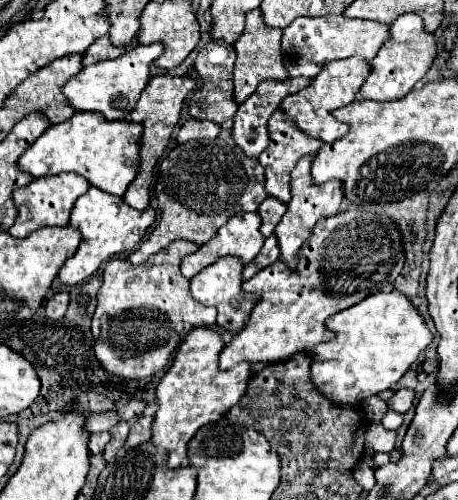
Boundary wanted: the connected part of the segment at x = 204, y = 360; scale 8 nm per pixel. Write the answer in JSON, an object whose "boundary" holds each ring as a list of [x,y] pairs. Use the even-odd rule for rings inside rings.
{"boundary":[[[193,329],[189,337],[181,343],[181,347],[175,353],[173,365],[157,385],[155,397],[159,403],[159,409],[155,413],[153,425],[151,425],[151,443],[165,449],[169,453],[167,467],[177,469],[185,461],[185,449],[189,439],[197,433],[199,427],[217,421],[229,411],[241,395],[245,393],[245,385],[251,377],[251,365],[241,363],[227,371],[219,369],[219,353],[223,349],[221,337],[211,329]]]}

